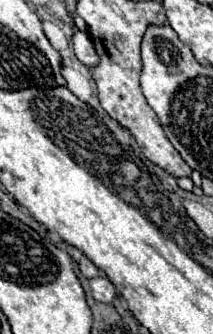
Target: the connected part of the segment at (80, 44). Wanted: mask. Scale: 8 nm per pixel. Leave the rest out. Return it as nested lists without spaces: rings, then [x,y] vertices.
[[[76,31],[74,37],[72,37],[72,41],[74,41],[76,57],[78,57],[86,67],[94,67],[94,65],[98,63],[98,55],[96,55],[96,51],[94,51],[94,45],[92,45],[88,33]]]

